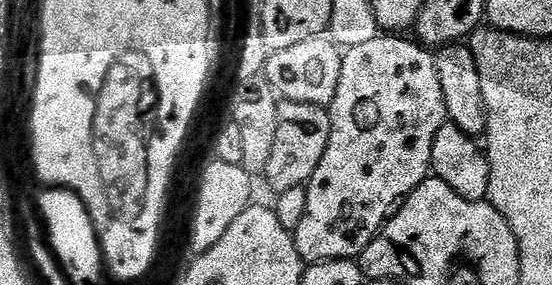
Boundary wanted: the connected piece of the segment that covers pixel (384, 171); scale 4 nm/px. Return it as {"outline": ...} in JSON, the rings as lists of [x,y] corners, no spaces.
{"outline":[[[374,35],[370,39],[370,43],[361,43],[359,47],[343,50],[344,58],[342,59],[342,79],[338,79],[338,92],[334,94],[331,105],[327,106],[330,115],[330,143],[326,147],[326,155],[322,155],[322,163],[318,163],[318,171],[314,171],[314,175],[308,181],[306,186],[306,215],[302,215],[302,223],[298,223],[298,227],[294,230],[296,246],[298,247],[298,255],[301,261],[311,263],[314,261],[347,261],[349,259],[359,258],[362,251],[366,251],[368,244],[375,239],[376,234],[384,227],[385,221],[392,216],[394,210],[403,202],[404,198],[409,197],[415,189],[430,176],[432,167],[432,152],[434,151],[434,135],[438,135],[438,131],[448,121],[448,112],[446,111],[446,99],[442,99],[442,87],[438,84],[438,67],[436,66],[435,56],[425,46],[421,45],[419,40],[411,39],[407,41],[404,35]]]}

